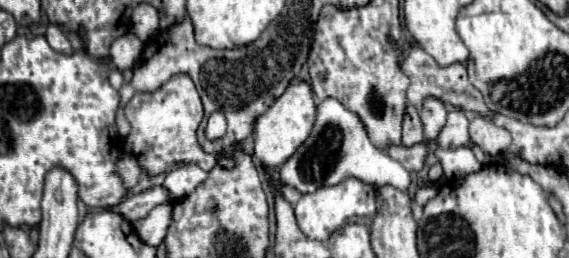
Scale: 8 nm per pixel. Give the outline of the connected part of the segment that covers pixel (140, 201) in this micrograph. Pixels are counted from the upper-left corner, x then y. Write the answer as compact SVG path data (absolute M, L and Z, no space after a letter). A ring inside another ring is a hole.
M156 186L152 190L134 194L134 196L122 200L120 204L116 204L116 206L112 206L108 210L110 212L120 212L128 222L134 222L134 220L144 218L154 206L164 204L164 202L170 202L170 196L162 186Z

